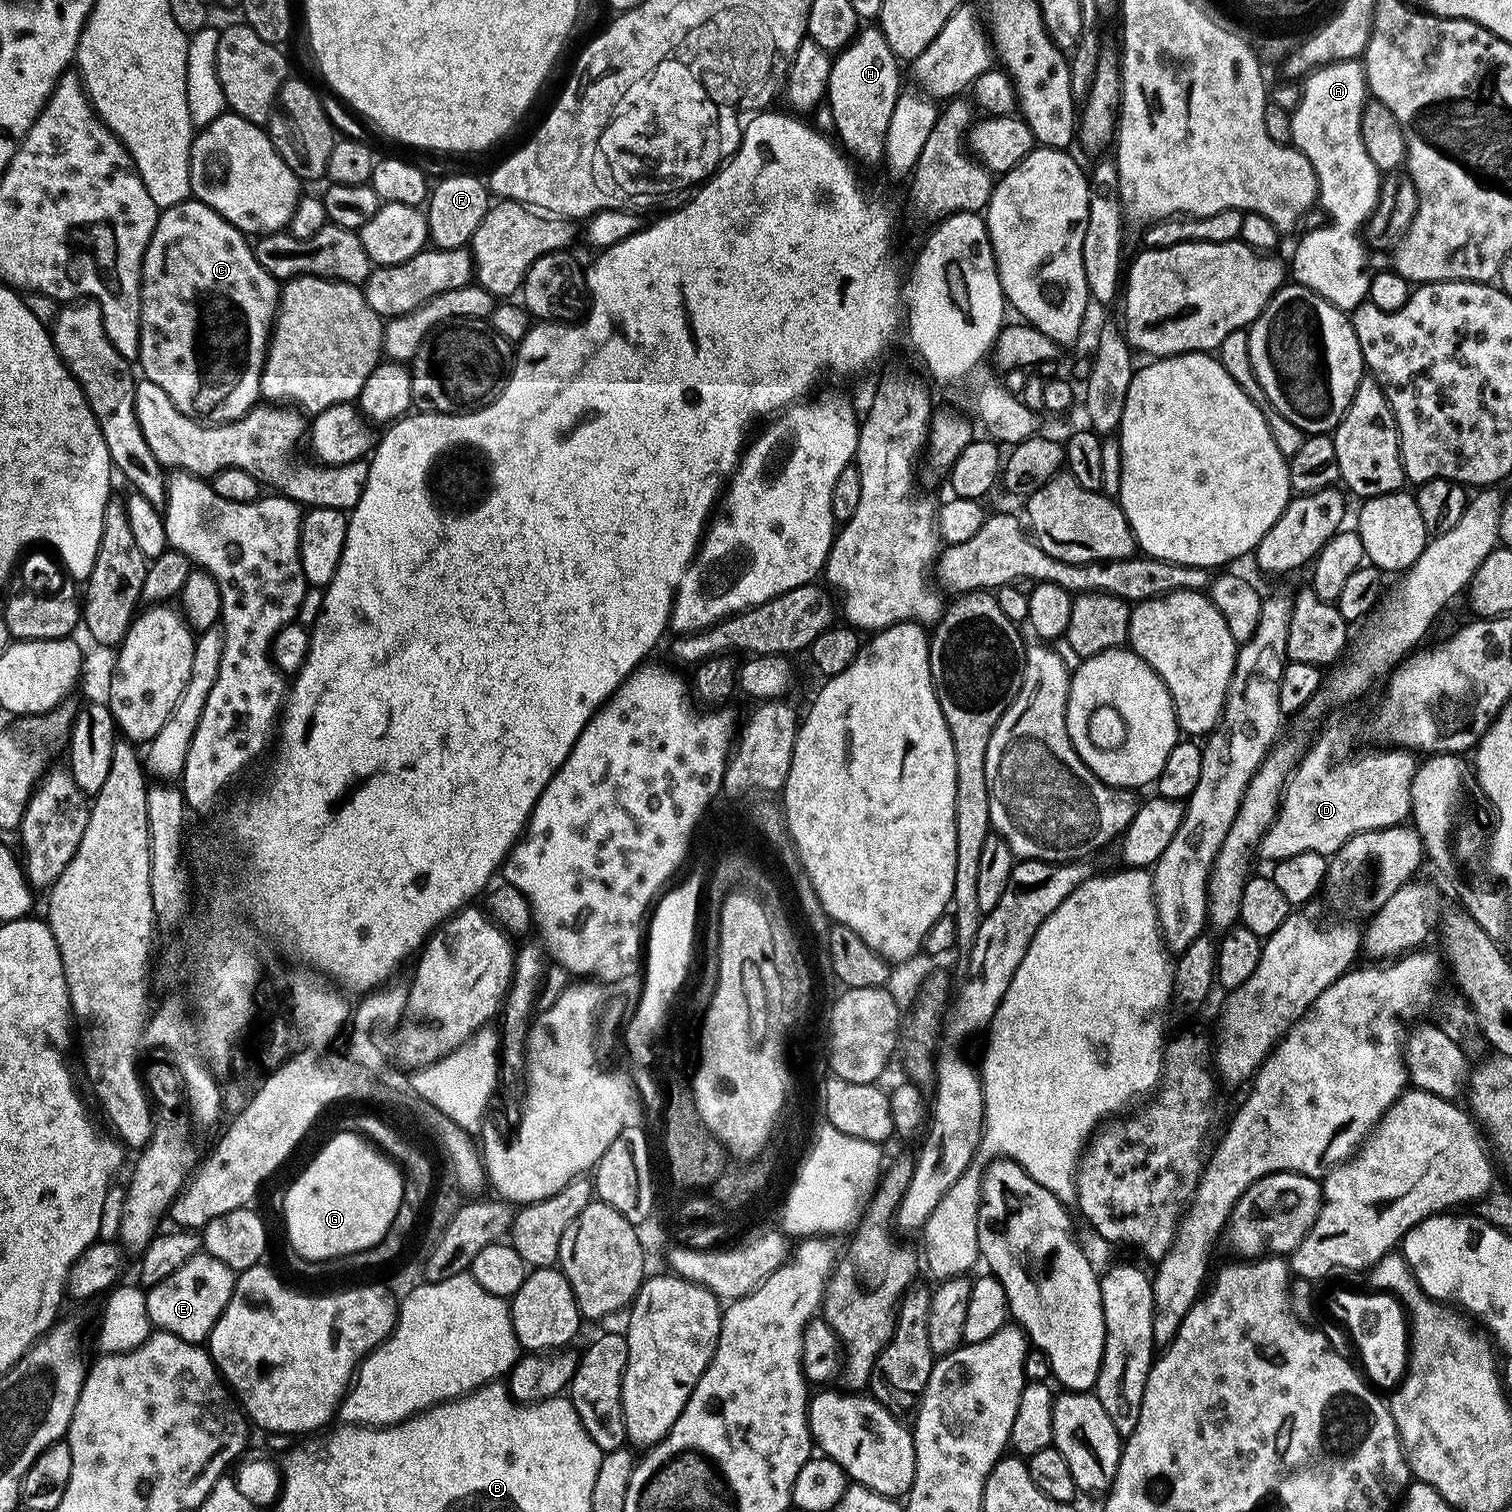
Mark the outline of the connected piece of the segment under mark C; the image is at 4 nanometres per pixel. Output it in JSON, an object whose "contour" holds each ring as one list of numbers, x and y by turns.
{"contour":[[189,198,174,206,163,209,157,215,154,234,144,251,144,261,140,267,140,354,138,368,142,371,143,379,154,382,166,390,170,402,182,410,182,414,193,418,207,418,217,424,227,424,242,418,261,399,260,375,264,369,264,356,268,352,270,329,276,318,276,310,280,306,281,285,275,276,271,276,258,262,256,249,250,243,249,237,234,227,222,214,218,214,202,201]]}

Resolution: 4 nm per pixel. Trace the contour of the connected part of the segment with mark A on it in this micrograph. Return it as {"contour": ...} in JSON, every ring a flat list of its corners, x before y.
{"contour":[[1359,59,1355,60,1334,60,1331,64,1323,64,1321,68,1313,68,1308,73,1302,84,1300,101,1298,106,1293,110,1292,114,1292,142,1291,147,1297,148,1307,160,1312,163,1312,169,1316,172,1316,186,1318,189,1319,207,1324,207,1324,212,1332,221,1324,224,1321,228,1316,228,1313,232,1308,232,1300,240,1300,245,1296,248,1296,253,1292,256,1292,264,1290,260,1290,276,1295,283,1306,286,1310,290,1314,290,1322,298,1326,298,1326,302,1330,302,1335,308,1340,308,1346,313,1354,311,1359,304,1368,300,1368,287,1373,278,1373,273,1368,272,1368,252,1364,249,1364,244,1360,241,1360,224,1364,224,1372,216,1372,211,1376,208,1376,203,1380,200,1380,180,1382,174,1374,166,1374,162,1370,162,1370,154,1366,154,1366,142,1362,138,1362,113,1364,113,1364,105,1368,103,1370,93,1368,90,1368,81,1364,79,1364,65]]}

